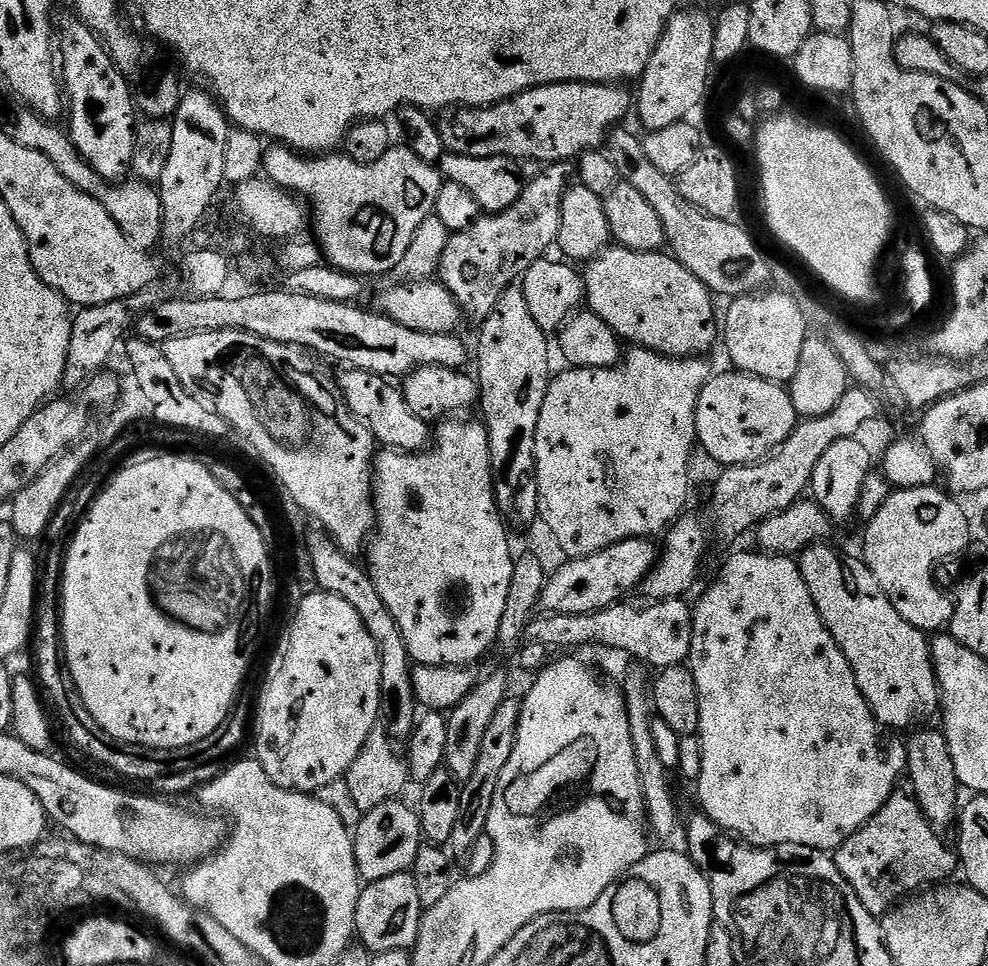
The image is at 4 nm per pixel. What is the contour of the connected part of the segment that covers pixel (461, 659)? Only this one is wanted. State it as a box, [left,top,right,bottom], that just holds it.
[366,418,514,668]

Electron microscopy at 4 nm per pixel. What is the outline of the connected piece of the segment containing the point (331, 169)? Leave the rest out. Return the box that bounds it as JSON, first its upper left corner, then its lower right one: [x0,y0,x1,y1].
[262,146,442,278]

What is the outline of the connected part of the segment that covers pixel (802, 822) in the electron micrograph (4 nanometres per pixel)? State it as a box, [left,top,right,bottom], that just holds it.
[686,551,908,852]

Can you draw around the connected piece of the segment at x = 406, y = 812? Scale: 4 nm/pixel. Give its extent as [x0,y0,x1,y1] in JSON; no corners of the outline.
[354,799,422,881]

